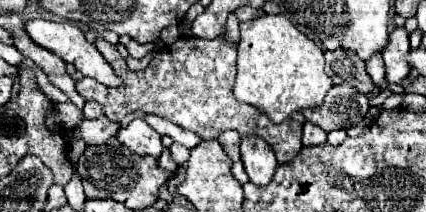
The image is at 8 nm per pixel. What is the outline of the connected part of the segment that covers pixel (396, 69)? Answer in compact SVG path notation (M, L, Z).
M396 28L390 34L390 42L386 50L382 52L384 64L386 64L386 80L388 84L400 84L408 74L410 74L410 64L406 60L410 52L410 42L408 42L408 32L404 28Z

